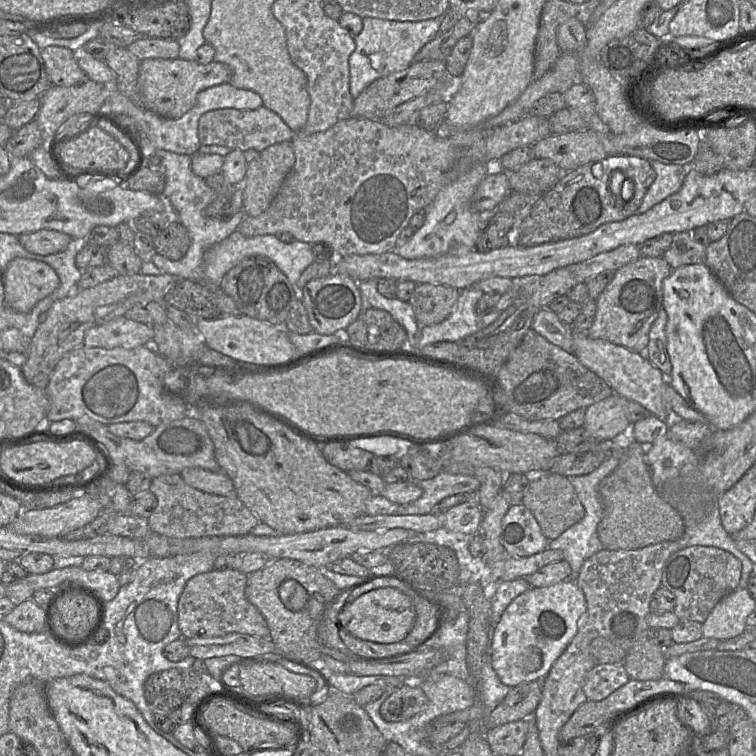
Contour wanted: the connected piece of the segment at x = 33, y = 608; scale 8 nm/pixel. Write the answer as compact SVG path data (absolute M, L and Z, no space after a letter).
M28 599L15 606L2 620L18 631L40 633L44 631L45 615L43 608Z

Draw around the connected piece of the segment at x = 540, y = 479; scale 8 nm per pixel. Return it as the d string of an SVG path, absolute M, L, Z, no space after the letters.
M550 471L527 473L525 475L530 481L525 490L522 504L532 512L542 533L548 540L557 539L563 532L584 517L584 508L568 477Z

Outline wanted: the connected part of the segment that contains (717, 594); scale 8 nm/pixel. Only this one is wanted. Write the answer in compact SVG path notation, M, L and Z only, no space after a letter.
M693 545L673 553L665 562L662 585L675 597L673 613L680 620L703 624L715 606L734 592L742 576L742 565L733 554L712 546Z

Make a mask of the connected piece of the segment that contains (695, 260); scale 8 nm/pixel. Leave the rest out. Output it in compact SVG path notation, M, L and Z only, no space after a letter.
M692 231L679 232L674 234L671 246L663 254L663 258L672 269L690 264L705 264L706 246L693 238Z

